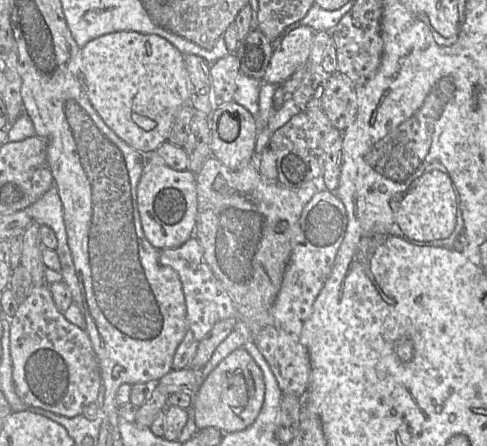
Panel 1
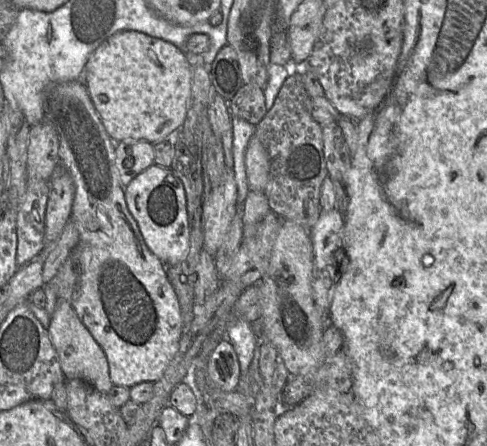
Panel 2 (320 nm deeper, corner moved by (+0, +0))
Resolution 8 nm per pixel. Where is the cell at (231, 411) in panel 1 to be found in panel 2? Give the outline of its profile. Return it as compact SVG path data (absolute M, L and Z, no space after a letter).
M222 338L212 350L207 373L212 383L224 392L237 389L240 380L240 364L233 345Z

